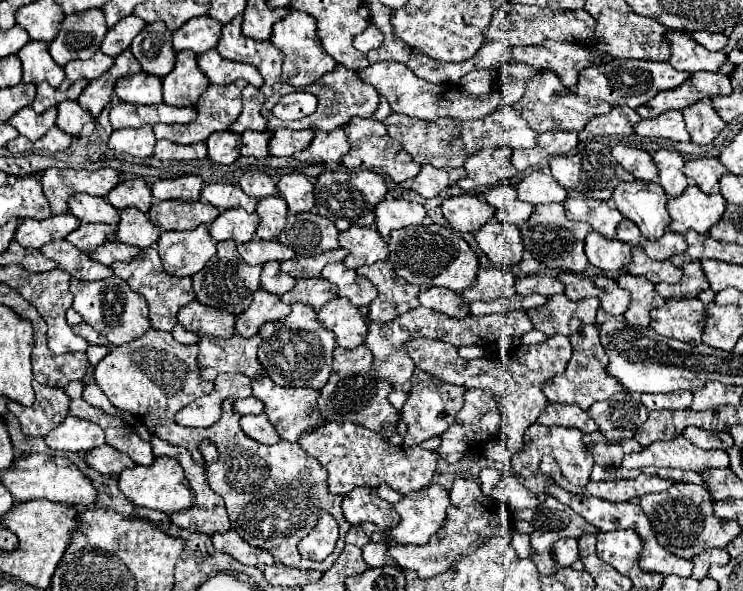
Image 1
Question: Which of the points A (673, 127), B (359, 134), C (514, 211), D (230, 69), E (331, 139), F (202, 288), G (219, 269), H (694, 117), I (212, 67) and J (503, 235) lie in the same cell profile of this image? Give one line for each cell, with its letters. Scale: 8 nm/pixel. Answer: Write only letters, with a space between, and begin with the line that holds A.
A
B
C
D I
E
F G
H
J

